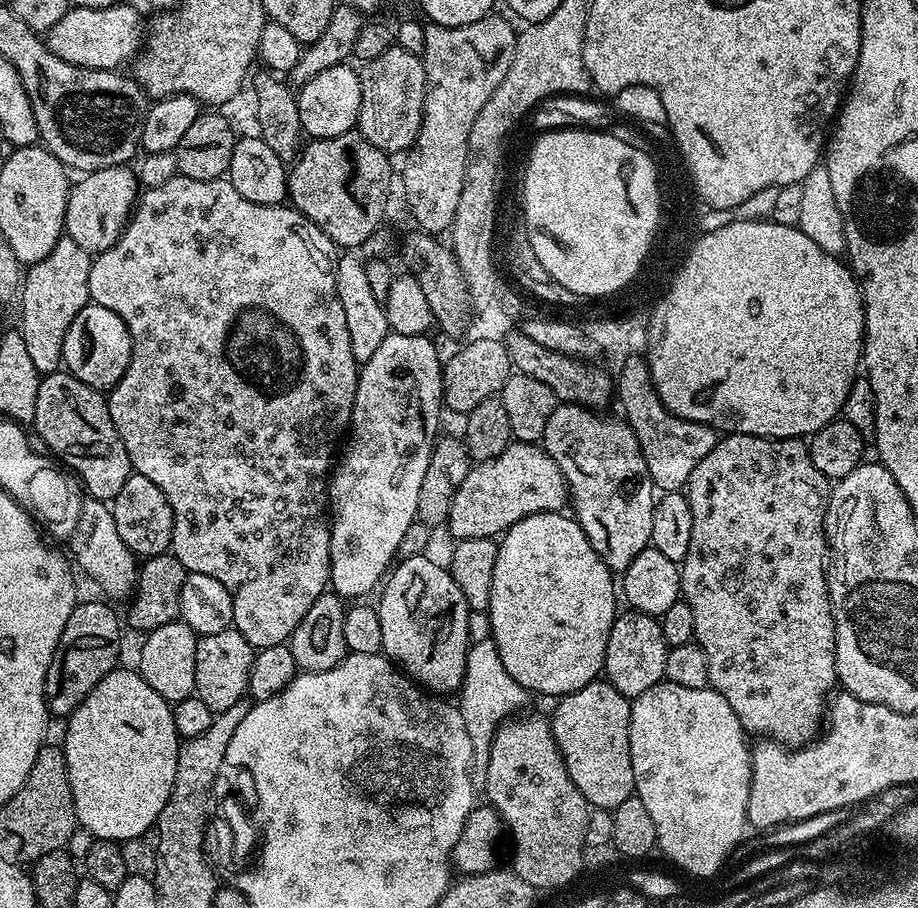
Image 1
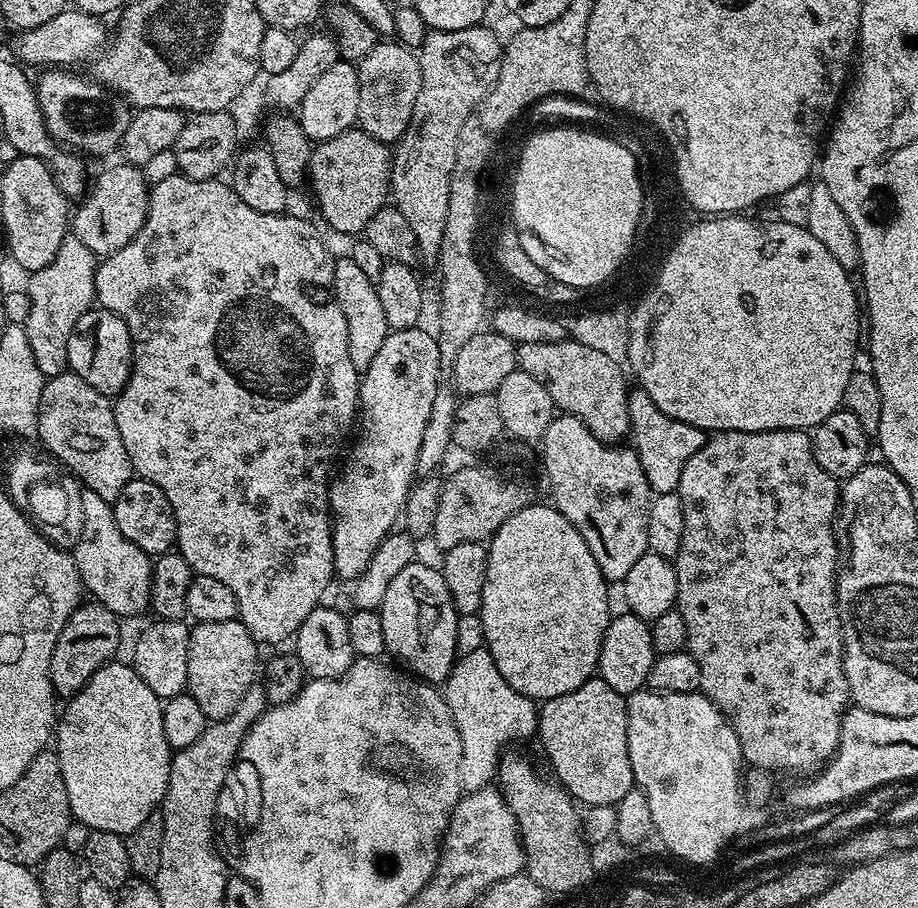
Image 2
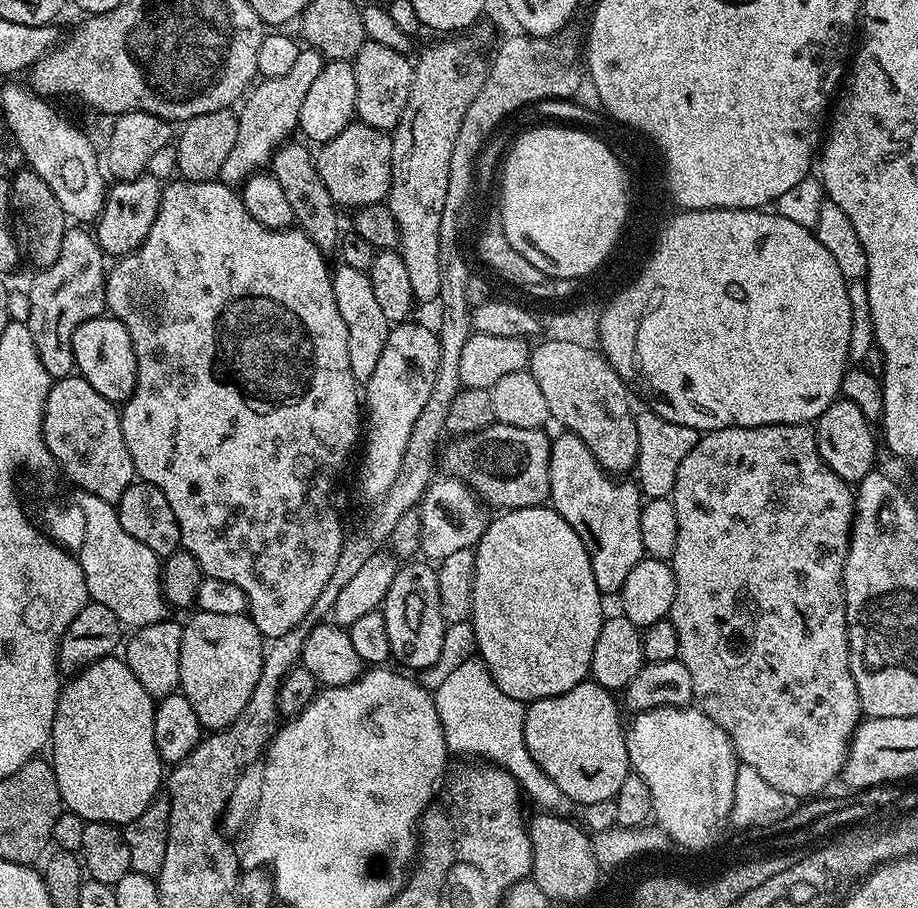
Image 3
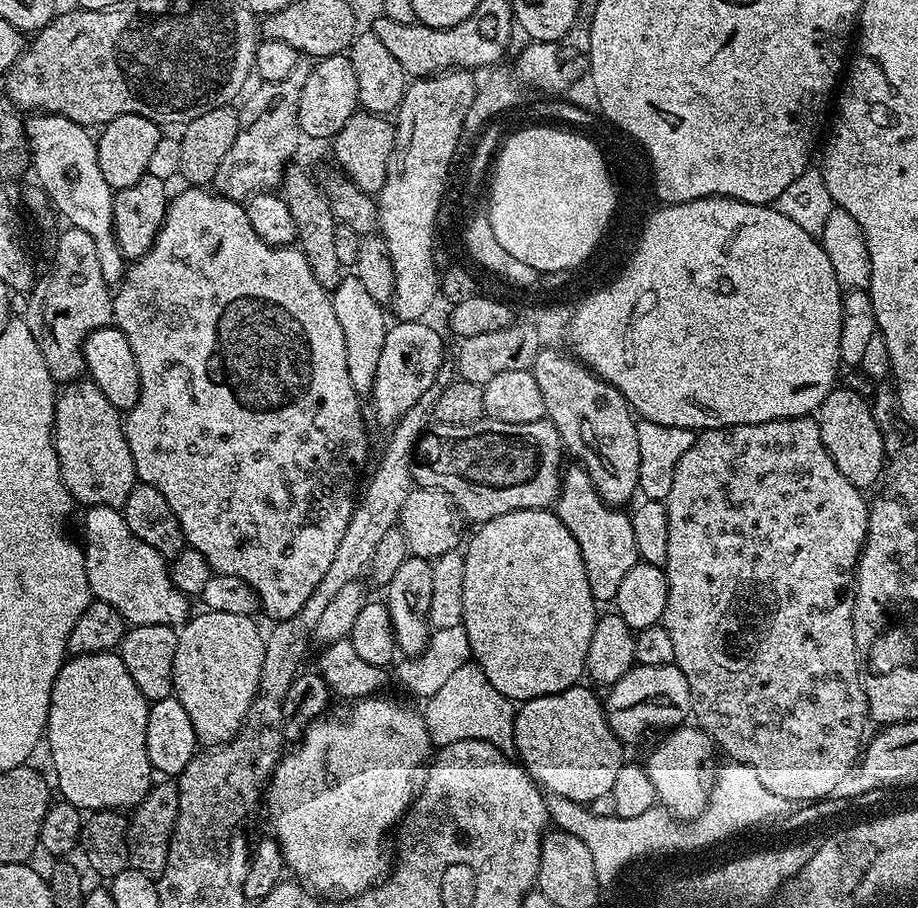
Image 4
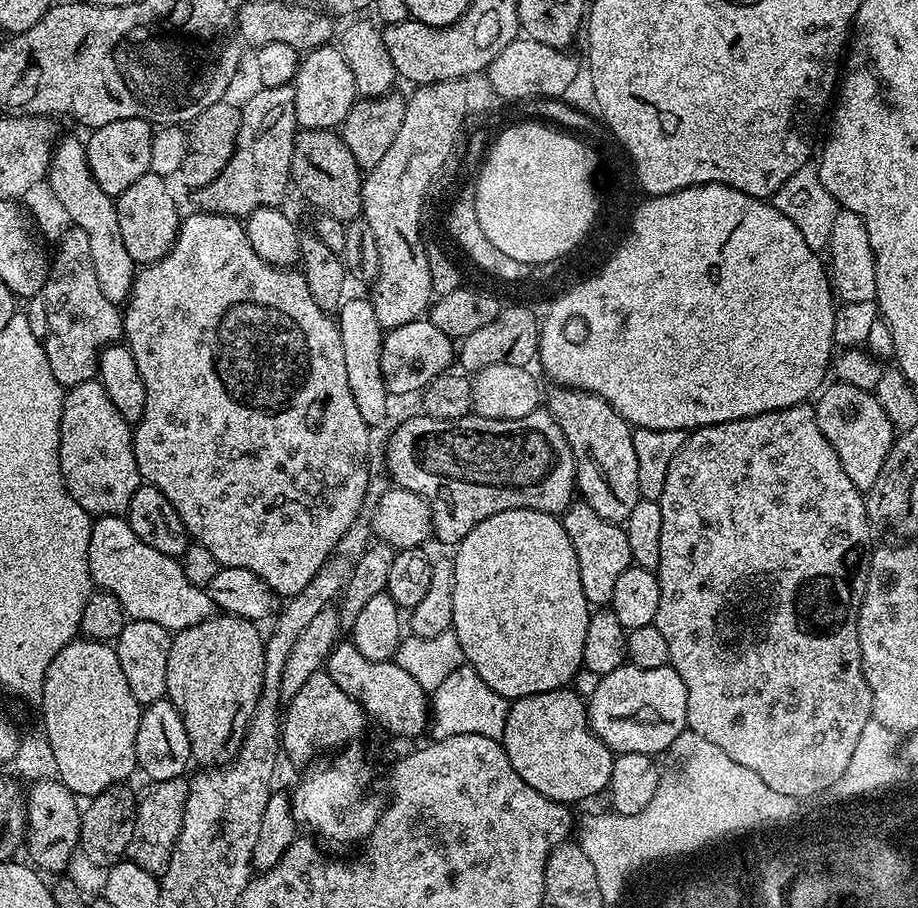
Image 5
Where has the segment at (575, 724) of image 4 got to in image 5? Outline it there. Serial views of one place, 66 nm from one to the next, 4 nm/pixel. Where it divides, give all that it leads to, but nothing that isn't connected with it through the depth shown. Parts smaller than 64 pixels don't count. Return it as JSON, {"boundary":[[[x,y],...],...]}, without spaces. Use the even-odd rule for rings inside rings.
{"boundary":[[[565,686],[511,701],[502,737],[510,766],[518,770],[518,778],[522,778],[526,786],[534,786],[538,794],[569,806],[599,792],[601,795],[607,789],[614,759],[612,749],[603,744],[588,725],[585,697],[572,690]]]}

